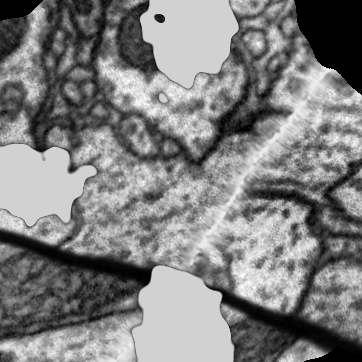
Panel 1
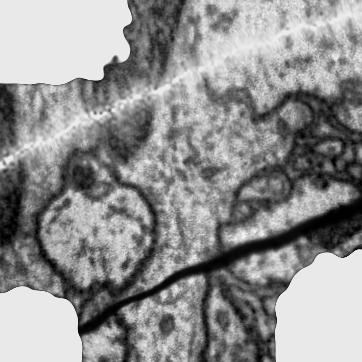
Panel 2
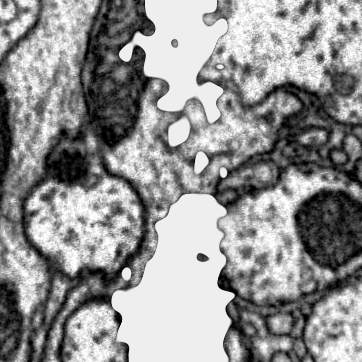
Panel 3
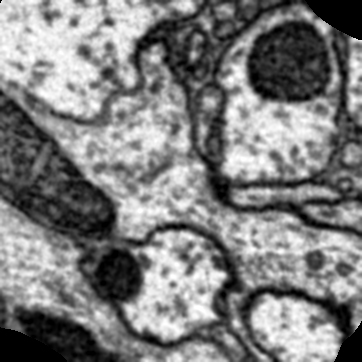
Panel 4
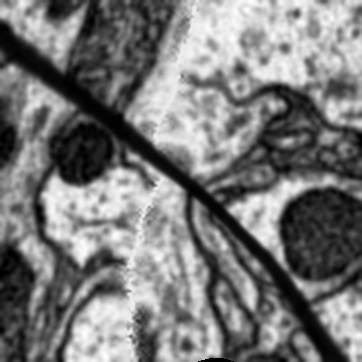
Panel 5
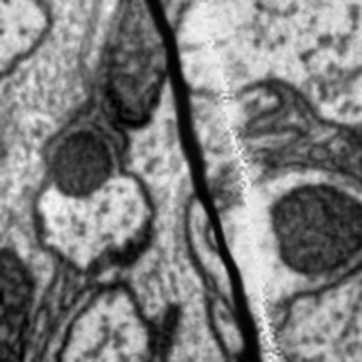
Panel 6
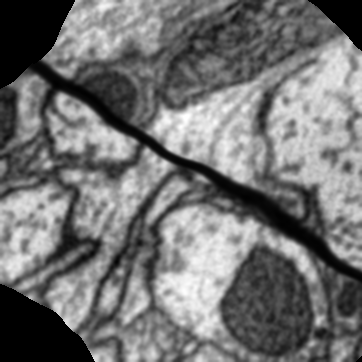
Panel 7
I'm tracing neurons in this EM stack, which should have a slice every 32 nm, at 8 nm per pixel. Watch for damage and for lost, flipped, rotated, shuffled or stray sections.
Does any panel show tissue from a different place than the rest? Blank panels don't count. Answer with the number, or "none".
none

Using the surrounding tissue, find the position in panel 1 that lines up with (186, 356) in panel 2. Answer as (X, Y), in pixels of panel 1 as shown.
(349, 95)

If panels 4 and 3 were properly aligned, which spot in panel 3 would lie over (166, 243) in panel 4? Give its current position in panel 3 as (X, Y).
(118, 194)

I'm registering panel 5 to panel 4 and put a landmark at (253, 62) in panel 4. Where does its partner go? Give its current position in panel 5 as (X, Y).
(312, 197)

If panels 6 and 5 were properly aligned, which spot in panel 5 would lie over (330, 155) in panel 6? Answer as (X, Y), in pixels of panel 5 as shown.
(337, 158)

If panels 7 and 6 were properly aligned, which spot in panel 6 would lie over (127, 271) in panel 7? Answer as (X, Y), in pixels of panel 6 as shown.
(220, 299)

